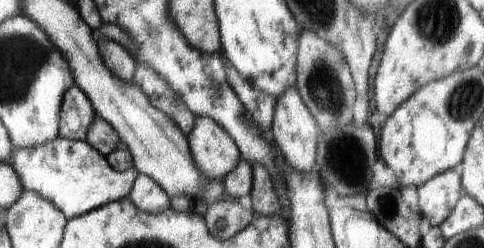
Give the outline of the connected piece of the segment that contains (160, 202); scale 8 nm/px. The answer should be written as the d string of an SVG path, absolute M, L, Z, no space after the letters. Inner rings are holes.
M138 174L127 197L137 210L159 215L170 208L170 197L165 190L150 177Z

